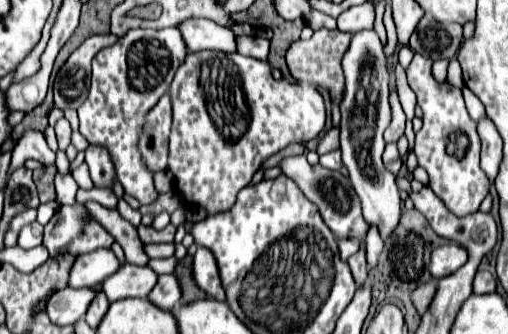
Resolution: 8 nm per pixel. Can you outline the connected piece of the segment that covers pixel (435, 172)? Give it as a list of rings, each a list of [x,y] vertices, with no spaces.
[[[415,53],[407,67],[409,87],[417,95],[417,105],[423,109],[423,127],[415,135],[415,155],[419,165],[429,173],[429,187],[457,217],[475,213],[489,193],[489,179],[479,167],[481,139],[477,123],[469,117],[461,89],[449,81],[435,81],[431,75],[433,61]]]

